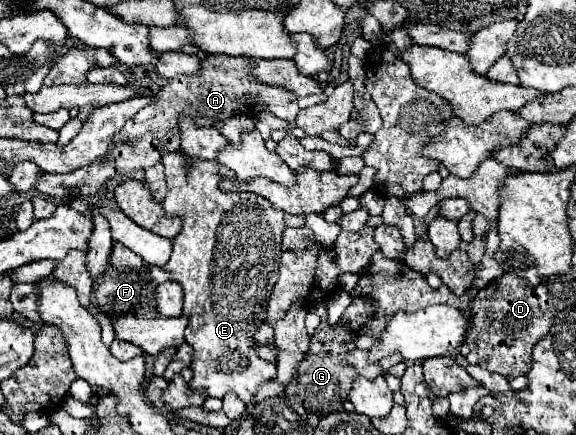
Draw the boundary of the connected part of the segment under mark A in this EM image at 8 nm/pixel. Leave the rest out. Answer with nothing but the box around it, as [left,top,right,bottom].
[35,54,299,198]

